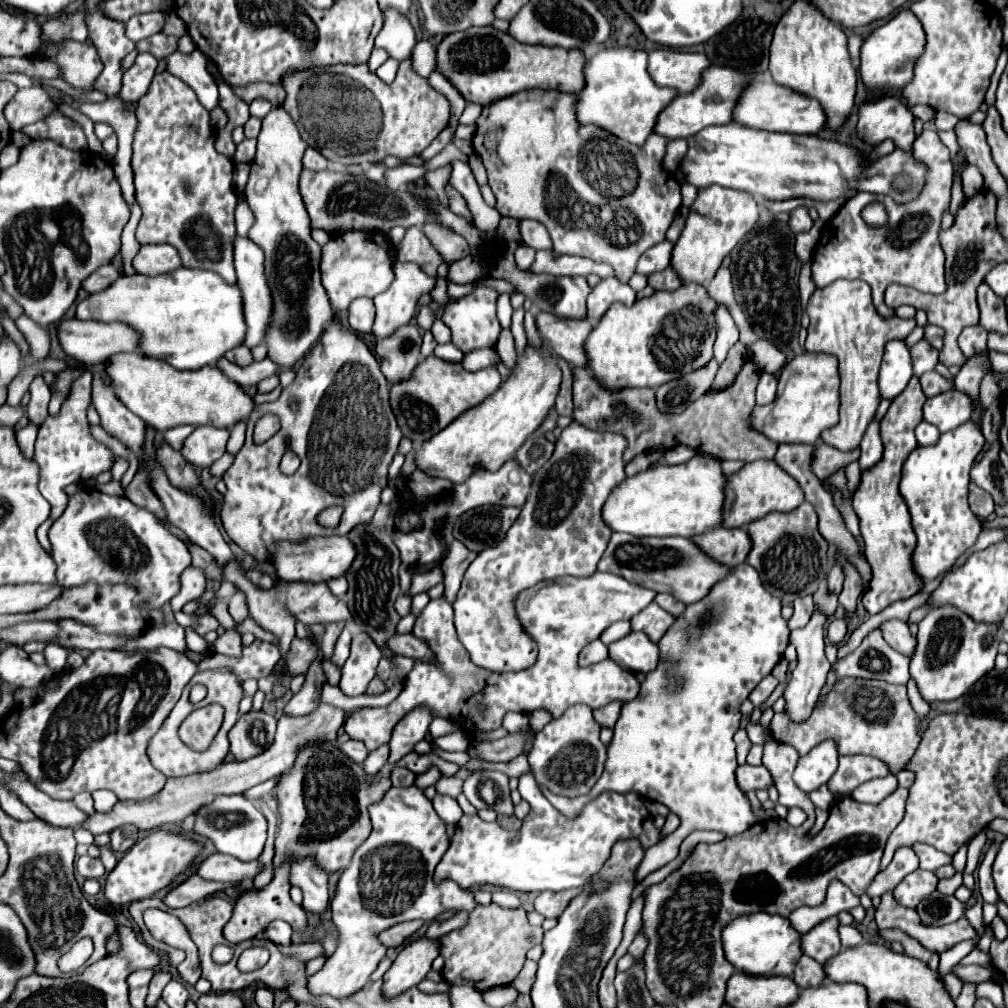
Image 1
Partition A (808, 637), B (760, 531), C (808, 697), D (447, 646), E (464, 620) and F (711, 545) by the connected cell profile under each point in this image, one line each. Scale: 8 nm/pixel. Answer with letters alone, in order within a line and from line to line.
A C
B
D
E
F

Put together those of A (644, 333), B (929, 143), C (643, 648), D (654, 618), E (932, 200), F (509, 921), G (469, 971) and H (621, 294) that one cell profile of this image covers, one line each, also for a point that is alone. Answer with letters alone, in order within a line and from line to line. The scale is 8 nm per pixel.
A
B E
C
D
F G
H

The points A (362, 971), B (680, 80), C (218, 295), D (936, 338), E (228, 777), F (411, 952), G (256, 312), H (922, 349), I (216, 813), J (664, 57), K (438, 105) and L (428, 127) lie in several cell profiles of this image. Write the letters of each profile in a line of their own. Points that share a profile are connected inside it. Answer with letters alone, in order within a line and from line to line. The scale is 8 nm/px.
A
B J
C
D
E
F
G
H
I
K L

